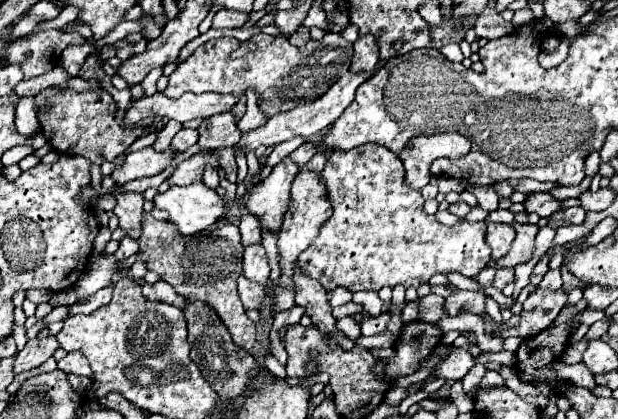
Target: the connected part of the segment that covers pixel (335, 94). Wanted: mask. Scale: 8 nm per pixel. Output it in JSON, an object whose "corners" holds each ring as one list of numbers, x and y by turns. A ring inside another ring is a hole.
{"corners":[[346,72,336,84,334,88,330,88,324,96,320,96,318,100,310,102,310,104,304,104,304,106,296,106,294,110,288,110,288,112,280,112,278,116,272,116,264,126,260,128,254,128,254,130,248,130,248,132,242,132,242,138,240,142,234,146,234,152,240,154,248,154,248,152,254,152,258,146,276,146,280,142,286,142,290,138,296,138,296,136,302,136,302,138,308,138,308,136,314,136,316,132,328,128,344,110,346,106,352,104,354,100,354,92,356,88,366,80,370,78,374,72]]}

